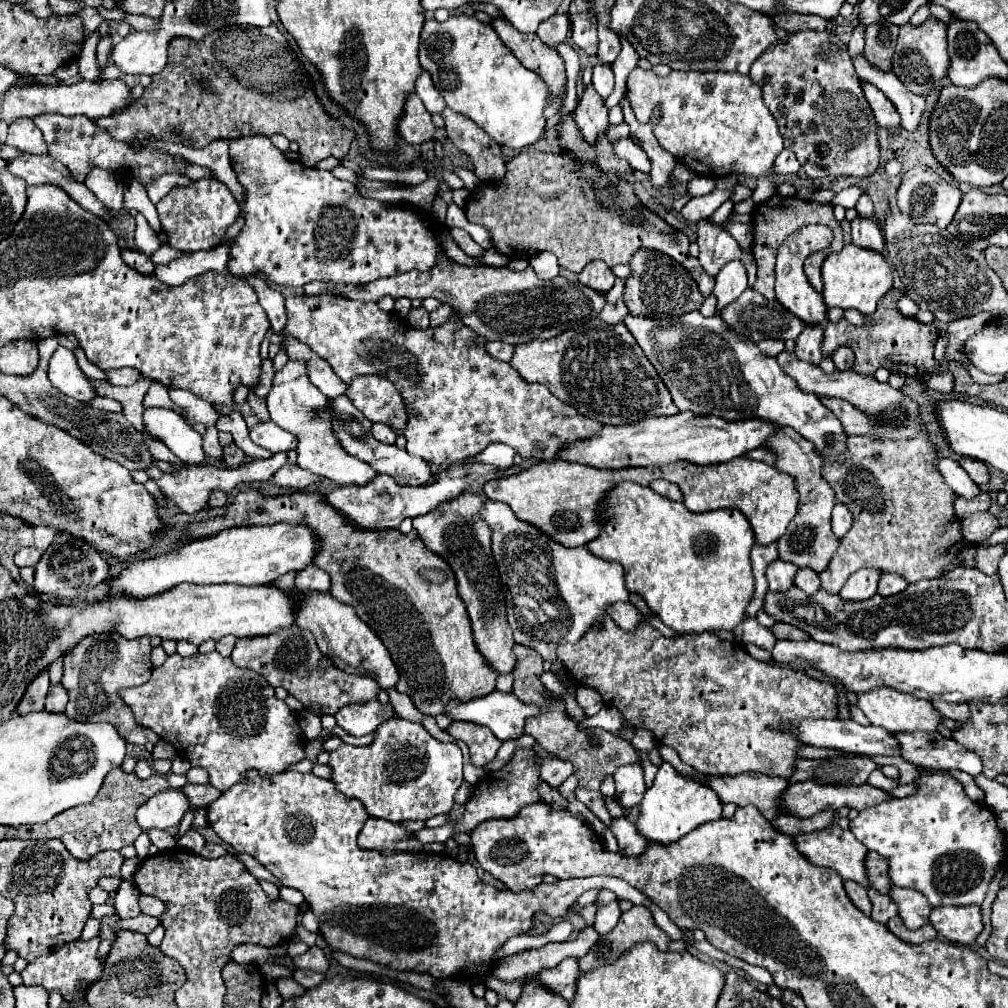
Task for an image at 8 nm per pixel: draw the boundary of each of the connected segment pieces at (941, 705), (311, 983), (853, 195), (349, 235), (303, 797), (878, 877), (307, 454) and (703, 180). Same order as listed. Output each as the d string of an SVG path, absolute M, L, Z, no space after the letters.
M932 701L934 709L940 711L944 717L954 719L954 721L966 721L968 715L968 705L962 703L946 703L946 701Z
M296 969L292 977L294 977L302 987L306 987L306 989L312 989L312 987L316 987L318 983L324 981L324 975L322 975L322 973L316 973L316 971L310 971L310 969Z
M846 187L842 191L838 191L832 199L832 205L840 205L844 209L852 209L856 205L856 199L860 197L862 189L860 187Z
M254 133L232 139L230 161L238 183L244 187L244 227L236 235L228 255L228 271L236 277L264 273L270 281L290 287L302 287L312 281L354 281L366 285L380 277L394 277L412 269L430 271L436 267L438 257L446 253L438 235L440 223L436 227L434 221L424 219L420 211L408 205L362 197L352 183L336 179L330 171L288 159L266 135Z
M256 769L248 771L244 781L232 785L230 789L226 789L216 801L212 801L208 807L208 823L210 827L216 831L216 835L232 845L232 849L236 853L246 853L246 855L252 855L254 859L258 859L268 871L272 871L286 887L294 887L298 889L304 897L306 897L306 903L310 905L312 913L320 919L320 935L326 939L326 943L334 949L334 951L342 951L342 953L348 953L352 957L358 957L358 959L372 959L376 963L382 963L390 969L400 969L400 971L418 971L418 973L430 973L432 977L436 977L438 981L444 981L444 979L452 979L452 977L460 977L460 979L468 979L468 981L486 981L486 977L490 975L492 969L496 969L498 965L498 959L496 959L496 951L514 935L524 935L528 933L532 927L534 927L534 913L536 911L546 911L548 915L566 915L568 913L568 907L588 889L608 889L612 891L618 899L628 899L630 903L634 905L644 905L648 909L654 907L654 903L644 897L642 893L638 893L638 889L630 887L626 881L622 879L616 879L616 877L590 877L590 879L566 879L566 881L558 881L554 885L538 885L538 889L532 891L522 891L522 893L512 893L512 891L498 891L494 889L492 885L486 885L478 879L478 873L476 873L476 867L470 863L470 861L458 861L446 853L440 853L440 855L434 855L434 853L398 853L398 855L384 855L384 853L376 853L376 851L362 851L358 845L356 845L356 837L362 829L362 825L366 823L368 819L368 813L364 809L364 805L356 799L348 799L348 797L342 797L342 793L338 793L336 785L330 781L330 779L320 779L320 777L314 777L312 773L296 773L296 771L284 771L284 773L278 773L278 775L272 775L272 777L262 777Z
M874 851L866 853L866 877L870 887L880 893L888 893L892 887L886 875L886 861L882 861L882 857L878 857Z
M288 361L286 367L274 375L272 391L268 393L266 403L268 403L270 419L296 437L298 441L296 463L302 469L324 475L338 485L366 485L366 481L370 481L370 477L376 475L376 471L366 461L360 461L358 457L348 455L340 445L336 445L334 435L328 433L322 437L322 431L332 429L330 405L326 395L322 395L318 387L310 385L310 379L306 377L306 365L302 365L300 361Z
M696 175L696 177L692 177L690 179L690 183L688 183L688 191L690 191L690 195L708 195L712 189L716 187L716 183L714 183L714 179L712 177L704 177L704 175Z

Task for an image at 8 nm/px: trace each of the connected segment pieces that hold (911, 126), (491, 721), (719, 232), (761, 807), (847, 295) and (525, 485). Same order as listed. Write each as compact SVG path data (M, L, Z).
M864 53L854 57L854 65L858 71L858 77L862 81L870 81L872 85L876 85L878 89L882 89L886 93L886 97L890 97L890 101L894 103L894 107L900 113L902 125L908 131L914 131L920 123L922 111L924 111L924 97L914 95L912 91L906 89L906 85L892 73L892 71L882 71L876 65L872 65Z
M494 691L486 697L468 703L448 703L446 715L456 721L486 725L500 741L518 739L524 735L524 725L530 717L538 717L536 705L522 703L514 693Z
M708 221L698 223L698 245L700 245L700 263L710 277L716 277L718 271L728 261L742 261L747 269L748 284L753 286L756 280L756 261L752 253L744 253L736 239L724 231L722 225L710 225Z
M758 773L720 775L720 777L706 777L706 779L696 779L690 775L686 777L714 789L722 803L734 803L738 807L754 805L770 821L780 817L778 793L782 793L782 789L786 789L788 785L788 781L782 777L770 777Z
M844 245L840 253L826 257L822 265L824 279L824 303L828 307L856 309L864 315L876 311L878 301L892 289L892 269L880 253L870 253L870 249L858 249L856 245Z
M540 461L520 473L488 479L482 491L490 501L502 501L510 505L510 509L520 521L538 527L542 533L546 533L560 545L580 547L600 533L602 519L598 517L598 503L620 479L622 481L630 479L638 485L650 485L652 479L670 481L674 477L672 469L674 465L658 467L658 469L626 467L622 471L606 471L606 469L594 469L588 465L566 463L566 461Z

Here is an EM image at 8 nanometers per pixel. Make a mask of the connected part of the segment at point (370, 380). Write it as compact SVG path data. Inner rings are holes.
M358 375L348 385L346 395L370 421L392 425L396 435L404 435L406 405L392 381L378 375Z

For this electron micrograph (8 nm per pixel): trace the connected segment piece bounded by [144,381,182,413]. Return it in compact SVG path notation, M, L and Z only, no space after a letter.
M154 381L154 385L150 387L150 393L148 393L146 399L144 399L144 407L156 407L156 405L168 407L168 409L176 409L178 413L182 413L182 409L170 399L168 387L164 387L164 385L158 383L158 381Z

